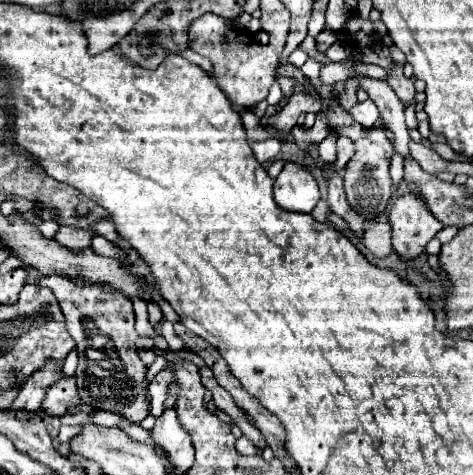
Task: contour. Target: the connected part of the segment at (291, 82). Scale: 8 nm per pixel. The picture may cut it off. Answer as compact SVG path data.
M276 76L276 82L280 84L280 88L282 88L282 101L281 104L277 107L277 111L279 111L287 102L290 100L290 96L294 94L294 88L296 88L296 80L294 78L290 78L290 76Z

